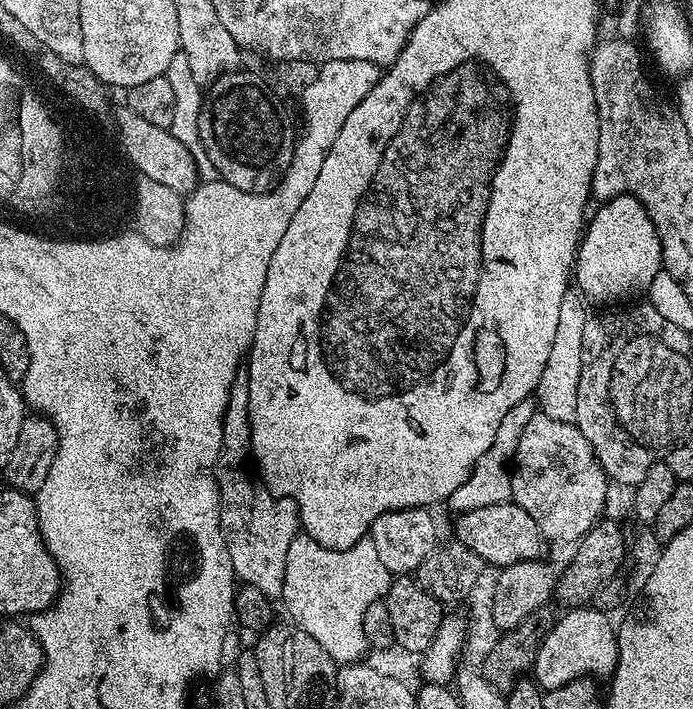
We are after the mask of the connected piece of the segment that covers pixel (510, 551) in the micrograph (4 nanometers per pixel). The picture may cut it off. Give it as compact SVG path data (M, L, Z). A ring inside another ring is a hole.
M514 502L482 506L478 510L461 512L455 519L455 539L478 554L485 565L496 564L497 569L502 569L507 564L538 560L545 555L543 552L546 541L538 530L538 522L534 522L534 518L530 518L530 514L526 514L526 510L522 510Z

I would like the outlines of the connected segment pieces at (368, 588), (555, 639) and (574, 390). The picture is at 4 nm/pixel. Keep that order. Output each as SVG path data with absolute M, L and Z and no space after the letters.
M297 534L286 554L281 599L292 615L289 616L291 623L306 630L306 634L310 634L337 665L347 666L357 663L368 648L362 634L366 606L375 600L383 600L393 579L392 573L382 566L370 538L349 548L334 550L314 542L314 538L306 534Z
M595 606L574 608L563 613L556 624L546 634L536 652L536 660L531 671L534 680L541 689L547 690L566 686L575 680L585 678L611 677L616 671L618 646L616 645L617 629L611 624L609 613L601 612Z
M572 290L562 298L562 306L558 313L558 331L555 332L554 342L550 346L550 358L546 358L546 370L542 370L540 385L535 390L539 411L567 424L575 421L578 410L578 378L582 370L582 330L586 330L586 322L590 315L589 309L584 309L583 303L585 304L585 301Z

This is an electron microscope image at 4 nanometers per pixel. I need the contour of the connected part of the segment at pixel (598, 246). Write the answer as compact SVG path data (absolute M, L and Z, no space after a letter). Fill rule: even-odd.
M616 196L612 200L603 201L599 207L593 216L591 213L581 235L580 246L576 249L575 287L589 301L635 301L640 298L635 296L643 292L645 295L651 289L654 278L662 271L664 259L658 230L642 202L633 196Z

